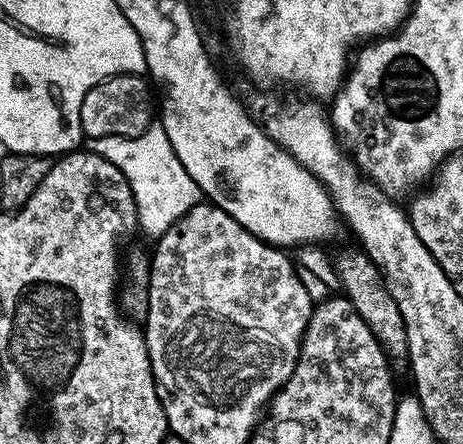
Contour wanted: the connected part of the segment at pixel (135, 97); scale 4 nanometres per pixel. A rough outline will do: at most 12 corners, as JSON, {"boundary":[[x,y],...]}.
{"boundary":[[144,76],[100,81],[79,111],[86,138],[137,137],[155,121]]}

